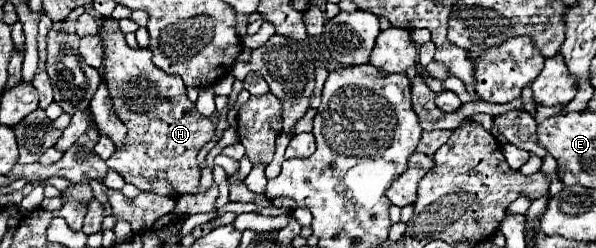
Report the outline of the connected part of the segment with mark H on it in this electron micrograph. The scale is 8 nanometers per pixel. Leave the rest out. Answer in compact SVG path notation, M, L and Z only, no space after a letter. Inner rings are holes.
M116 20L102 24L100 38L106 48L102 78L110 88L116 114L128 128L124 144L106 160L108 168L120 172L128 184L138 186L142 192L172 198L192 194L200 180L196 154L214 136L212 120L206 116L198 120L198 110L194 102L188 100L180 76L160 72L160 68L152 64L152 52L148 48L128 48Z

